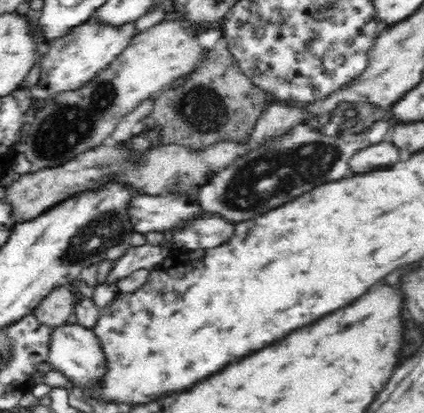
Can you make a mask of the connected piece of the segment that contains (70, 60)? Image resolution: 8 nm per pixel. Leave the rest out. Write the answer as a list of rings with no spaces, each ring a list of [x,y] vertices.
[[[86,21],[63,37],[50,42],[43,52],[40,61],[40,79],[31,87],[34,99],[44,101],[64,91],[74,91],[92,81],[101,71],[112,63],[117,55],[129,44],[131,37],[136,34],[133,22],[122,26],[103,25]]]

